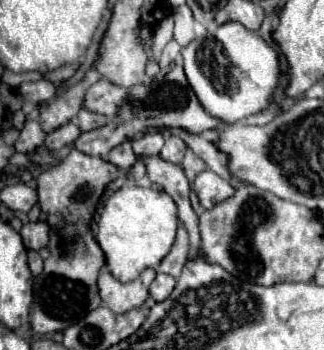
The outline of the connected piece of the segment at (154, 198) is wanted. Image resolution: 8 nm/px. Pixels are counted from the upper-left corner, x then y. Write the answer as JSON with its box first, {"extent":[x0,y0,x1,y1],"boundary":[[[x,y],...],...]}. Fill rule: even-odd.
{"extent":[97,185,177,281],"boundary":[[[125,185],[115,191],[103,205],[97,217],[97,243],[101,245],[107,267],[119,281],[133,281],[147,267],[157,267],[169,253],[177,231],[177,207],[175,201],[157,189],[145,189],[137,185]]]}

